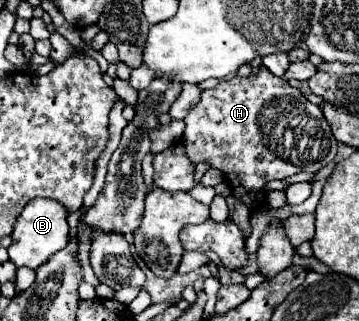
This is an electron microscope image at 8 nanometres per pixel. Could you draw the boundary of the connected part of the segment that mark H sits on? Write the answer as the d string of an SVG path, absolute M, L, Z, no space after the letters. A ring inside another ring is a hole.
M262 67L256 77L232 77L230 81L220 81L214 89L202 91L200 101L188 111L188 115L184 117L184 123L186 123L186 127L184 127L184 147L186 147L188 157L190 157L194 163L210 161L212 167L220 169L220 171L224 173L226 183L232 187L232 195L234 195L240 203L244 203L248 209L256 209L258 205L266 203L266 191L264 191L264 189L266 189L266 185L268 185L270 181L274 181L274 179L286 179L286 177L292 177L292 175L302 173L302 171L320 171L324 165L328 165L328 163L336 157L336 145L338 145L338 141L334 139L334 135L332 135L332 131L330 131L330 127L328 127L324 115L322 115L322 109L320 109L318 105L310 103L310 101L300 93L300 89L290 87L284 79L280 79L280 77L272 75L270 71L266 71L266 67Z

